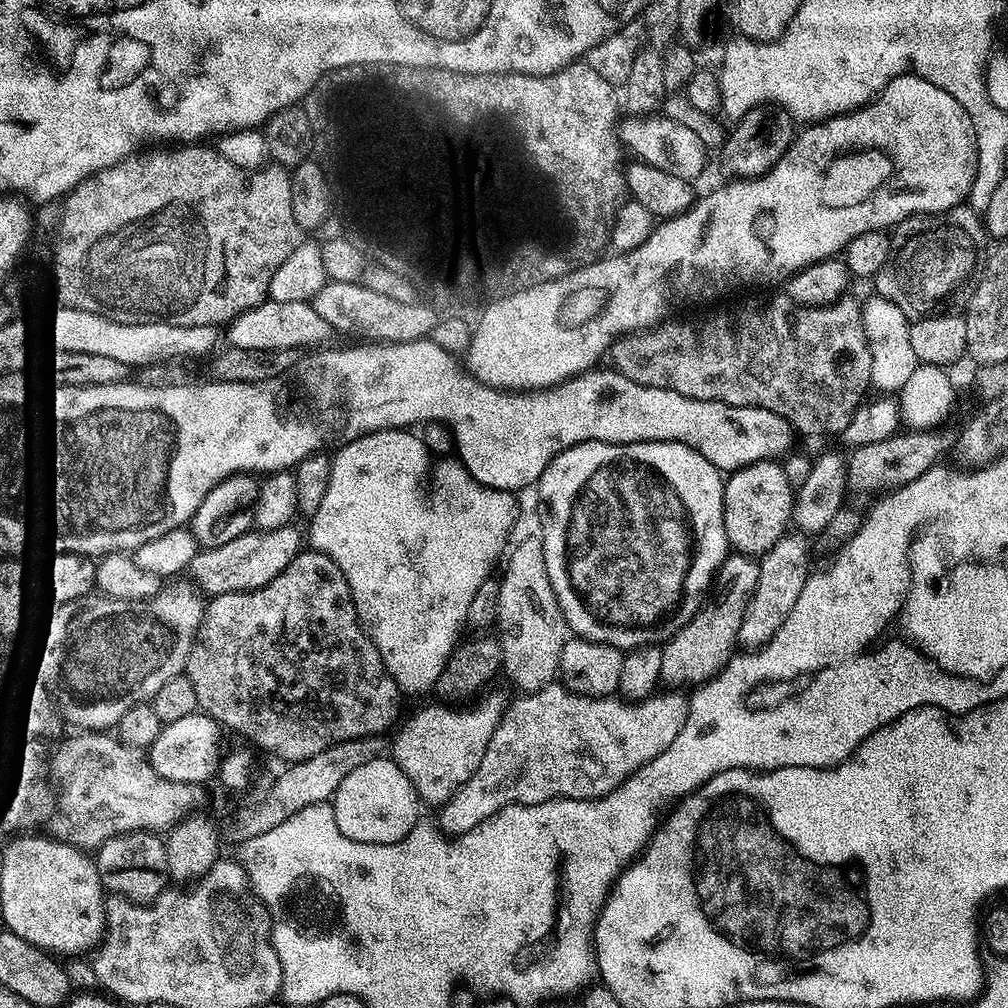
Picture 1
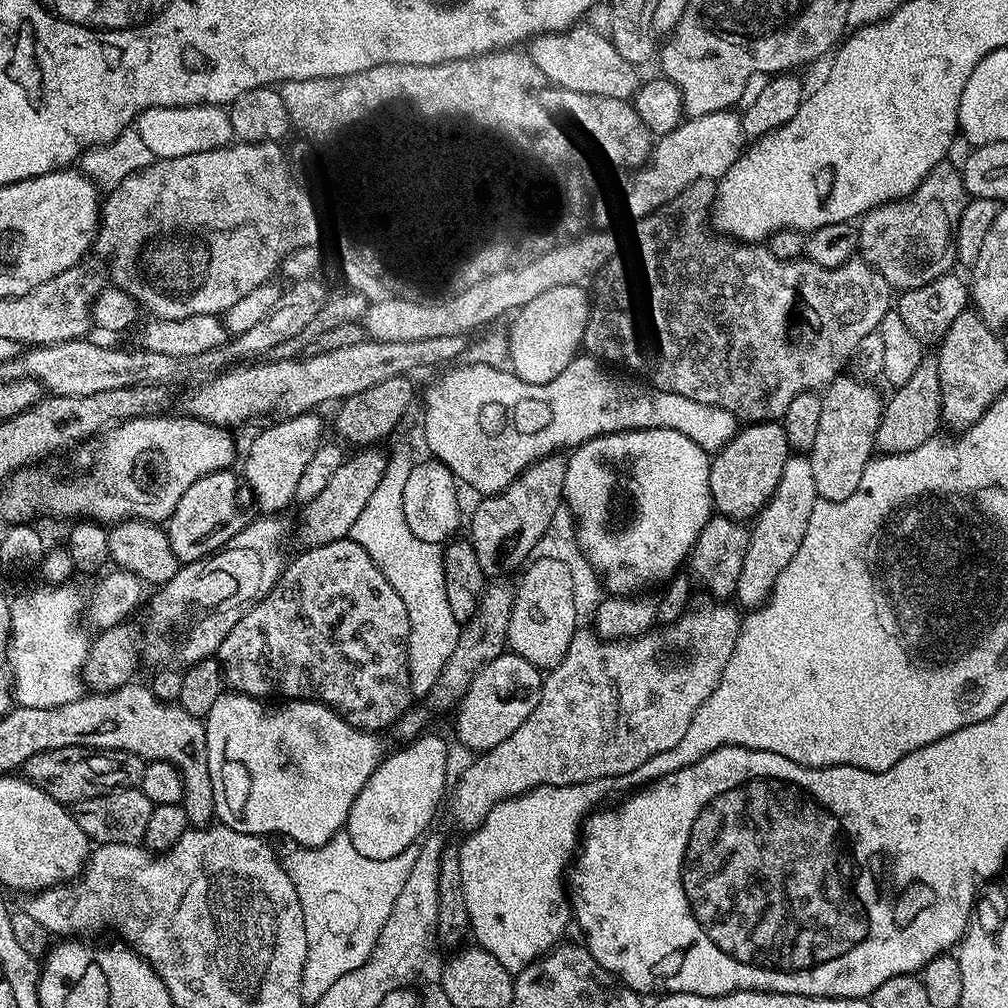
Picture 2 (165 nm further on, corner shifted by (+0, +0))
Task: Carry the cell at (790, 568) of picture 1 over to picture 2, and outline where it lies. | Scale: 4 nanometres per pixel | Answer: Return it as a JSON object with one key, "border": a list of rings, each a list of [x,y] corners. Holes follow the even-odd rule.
{"border":[[[804,454],[789,455],[782,466],[782,478],[778,478],[774,494],[755,516],[748,533],[746,558],[742,562],[742,574],[738,574],[735,595],[735,599],[740,600],[741,609],[755,610],[767,602],[774,582],[778,582],[778,574],[790,566],[790,558],[794,558],[794,554],[798,554],[798,546],[802,546],[802,534],[806,534],[810,510],[814,510],[817,499],[809,457]]]}

